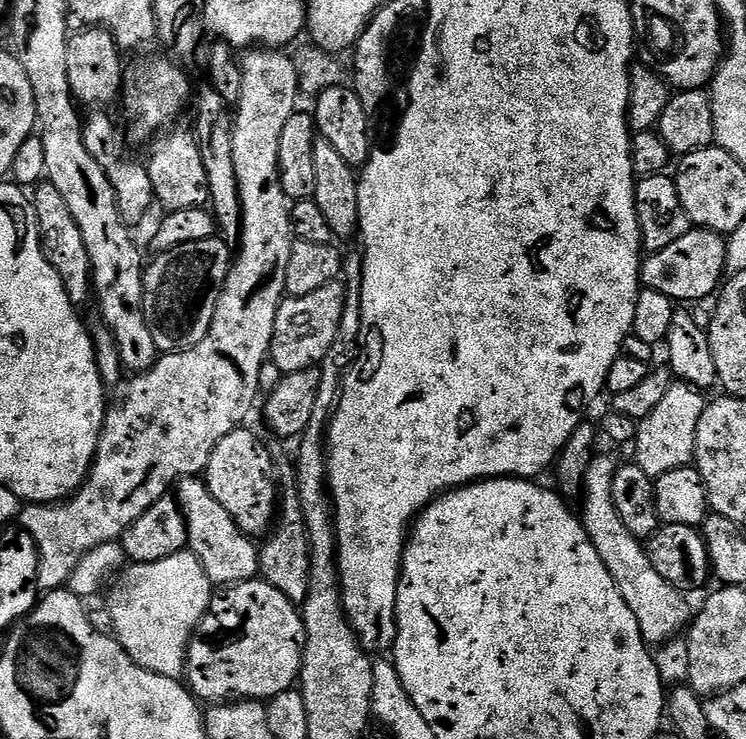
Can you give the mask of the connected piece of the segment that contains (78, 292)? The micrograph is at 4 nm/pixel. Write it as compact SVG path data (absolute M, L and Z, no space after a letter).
M47 182L38 184L35 187L32 201L39 222L43 254L52 268L58 270L72 304L82 306L82 303L88 298L90 300L92 296L92 267L89 262L89 252L82 239L82 232L78 229L77 222L71 217L62 194L58 193L53 184Z

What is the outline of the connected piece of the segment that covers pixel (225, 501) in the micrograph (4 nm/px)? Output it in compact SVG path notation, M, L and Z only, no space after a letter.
M248 426L234 429L226 434L226 438L222 438L222 442L218 442L206 469L210 494L222 502L222 507L230 513L234 522L238 522L240 529L253 538L263 537L278 516L278 484L273 472L274 456L264 449L263 442Z

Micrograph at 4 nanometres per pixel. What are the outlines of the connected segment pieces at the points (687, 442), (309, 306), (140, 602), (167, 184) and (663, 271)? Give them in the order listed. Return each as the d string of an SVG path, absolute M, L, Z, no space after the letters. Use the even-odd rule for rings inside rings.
M673 383L654 414L648 417L645 423L637 425L634 462L647 476L656 479L693 463L696 453L696 428L708 405L702 396L703 393L690 384Z
M337 282L314 290L314 294L306 294L306 298L288 296L282 301L274 322L270 353L271 364L278 366L281 374L305 372L308 368L323 365L338 338L345 299L345 285Z
M185 550L170 554L170 558L162 558L162 562L132 564L120 573L107 596L106 607L114 618L114 636L120 641L126 654L130 654L135 664L154 674L180 680L188 666L188 646L214 599L214 585L210 582L210 578L206 578L202 562L198 562L195 554Z
M168 130L155 137L151 145L152 157L146 161L155 203L161 204L165 213L205 207L208 204L208 175L199 143L191 131L172 131L176 130Z
M693 227L692 231L678 238L674 246L666 246L666 250L651 253L643 261L642 280L647 287L658 290L658 294L666 294L674 302L704 302L709 299L707 296L715 297L721 291L728 256L728 242L721 233Z

